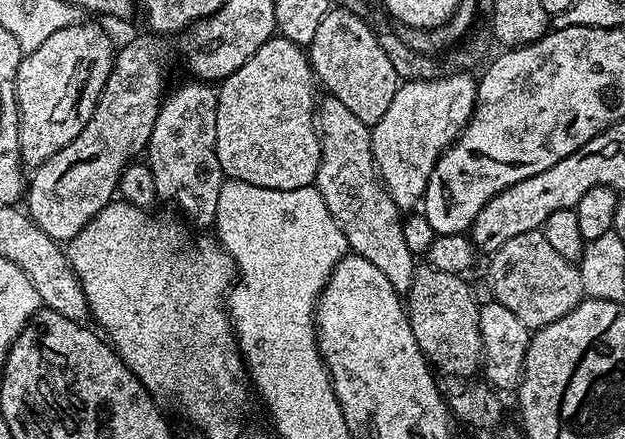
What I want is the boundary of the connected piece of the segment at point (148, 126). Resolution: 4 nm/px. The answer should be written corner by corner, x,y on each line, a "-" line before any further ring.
146,35
131,41
115,54
115,62
109,71
109,79
105,79
105,87
97,99
97,107
93,107
93,115
89,115
89,123
81,127
81,135
69,143
69,147
61,147
57,155
45,159
29,177
25,190
25,212
34,223
55,242
72,241
97,214
110,205
116,196
123,168
132,164
135,157
146,150
149,135
153,135
153,123
157,123
159,109
163,106
165,88
163,89
163,45
158,36

